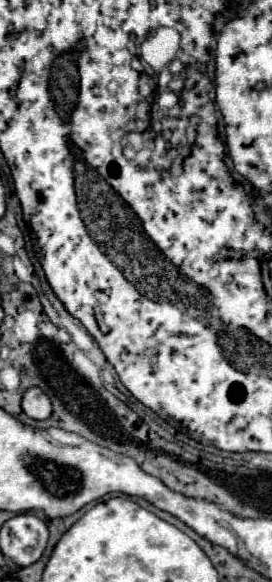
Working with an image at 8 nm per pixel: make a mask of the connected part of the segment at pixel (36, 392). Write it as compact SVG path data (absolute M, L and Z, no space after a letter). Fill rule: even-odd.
M29 387L23 393L21 409L31 419L47 419L51 415L51 401L39 387Z

